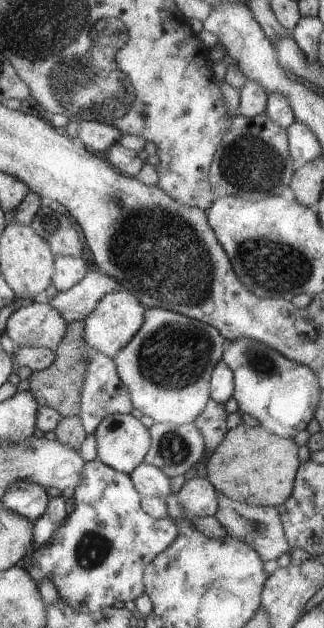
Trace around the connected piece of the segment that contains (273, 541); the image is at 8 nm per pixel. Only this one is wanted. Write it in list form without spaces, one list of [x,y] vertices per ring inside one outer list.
[[[220,493],[218,495],[219,507],[214,517],[222,525],[226,535],[250,545],[264,562],[278,560],[284,553],[291,550],[285,537],[280,513],[276,507],[244,504],[230,500]]]

